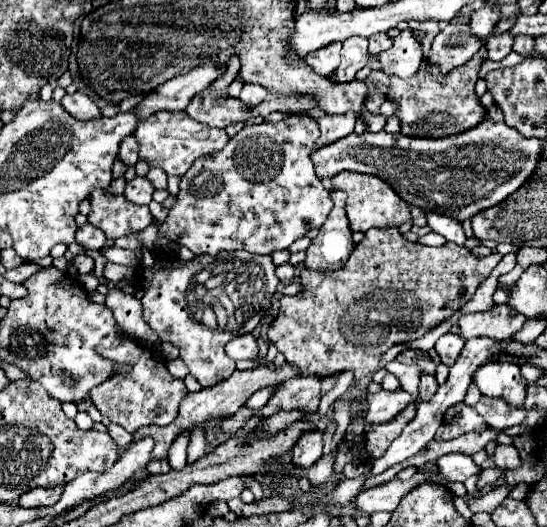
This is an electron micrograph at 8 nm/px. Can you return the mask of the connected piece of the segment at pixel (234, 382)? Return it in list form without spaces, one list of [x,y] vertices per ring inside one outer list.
[[[289,362],[283,364],[281,368],[275,368],[273,364],[259,364],[259,366],[247,368],[247,370],[235,370],[235,372],[231,374],[231,378],[223,380],[221,384],[217,384],[217,386],[213,386],[213,388],[203,388],[203,390],[199,390],[199,392],[195,392],[195,394],[187,394],[185,400],[183,400],[181,406],[179,406],[177,418],[175,418],[171,424],[167,424],[167,426],[145,426],[145,428],[139,428],[133,436],[135,436],[135,440],[145,438],[145,436],[151,436],[151,438],[155,440],[153,458],[163,458],[163,456],[167,456],[167,450],[169,450],[171,442],[175,440],[175,436],[177,436],[179,432],[191,430],[193,424],[199,424],[201,428],[207,428],[207,426],[209,426],[207,420],[211,420],[211,418],[223,418],[223,416],[235,414],[235,412],[245,404],[245,400],[247,400],[253,392],[261,390],[261,388],[265,388],[265,386],[271,386],[271,384],[281,384],[283,380],[289,380],[289,378],[299,378],[299,376],[301,376],[299,368],[295,368],[295,366],[289,364]]]

